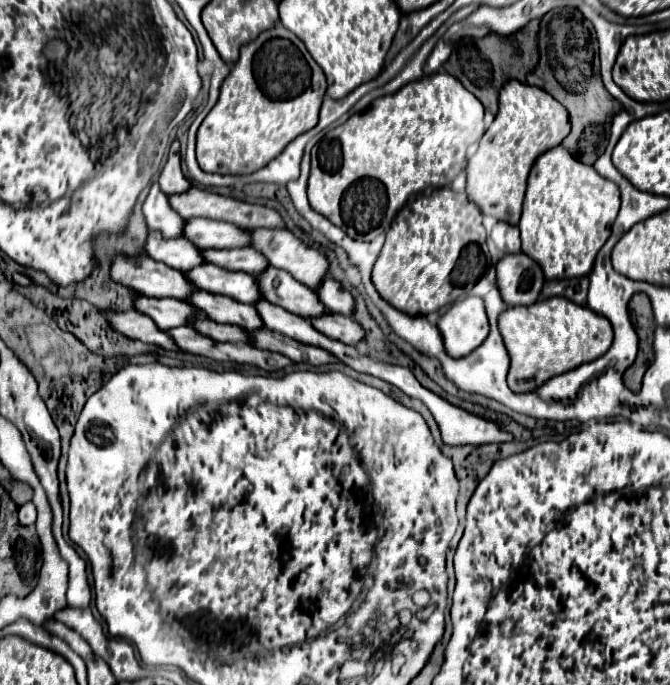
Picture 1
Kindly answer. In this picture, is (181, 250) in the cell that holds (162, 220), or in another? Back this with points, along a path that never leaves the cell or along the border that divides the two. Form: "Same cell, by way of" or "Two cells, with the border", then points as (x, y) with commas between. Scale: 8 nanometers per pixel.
Two cells, with the border (149, 230), (161, 231), (162, 235), (164, 235), (164, 237), (167, 238), (182, 238), (183, 236)

